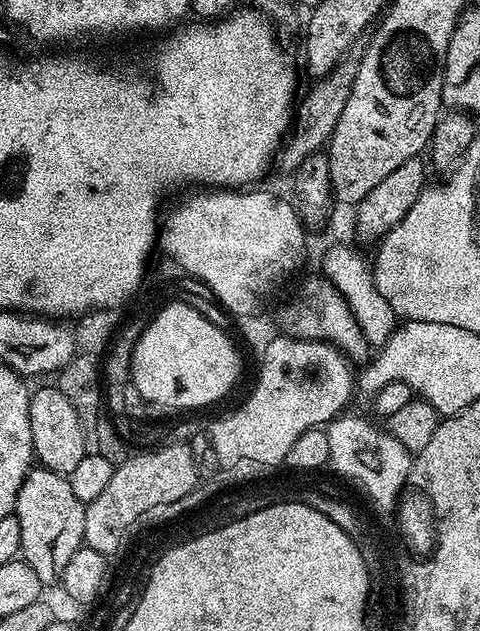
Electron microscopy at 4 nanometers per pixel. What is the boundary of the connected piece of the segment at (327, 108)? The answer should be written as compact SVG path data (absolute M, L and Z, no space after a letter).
M356 58L342 59L332 73L314 82L317 84L306 93L302 103L300 100L299 110L294 116L291 130L275 157L276 166L279 165L283 172L289 173L289 175L294 174L307 157L322 150L328 144L335 131L335 125L343 113L343 105L347 105L347 97L351 97L351 85L355 85L357 65Z

